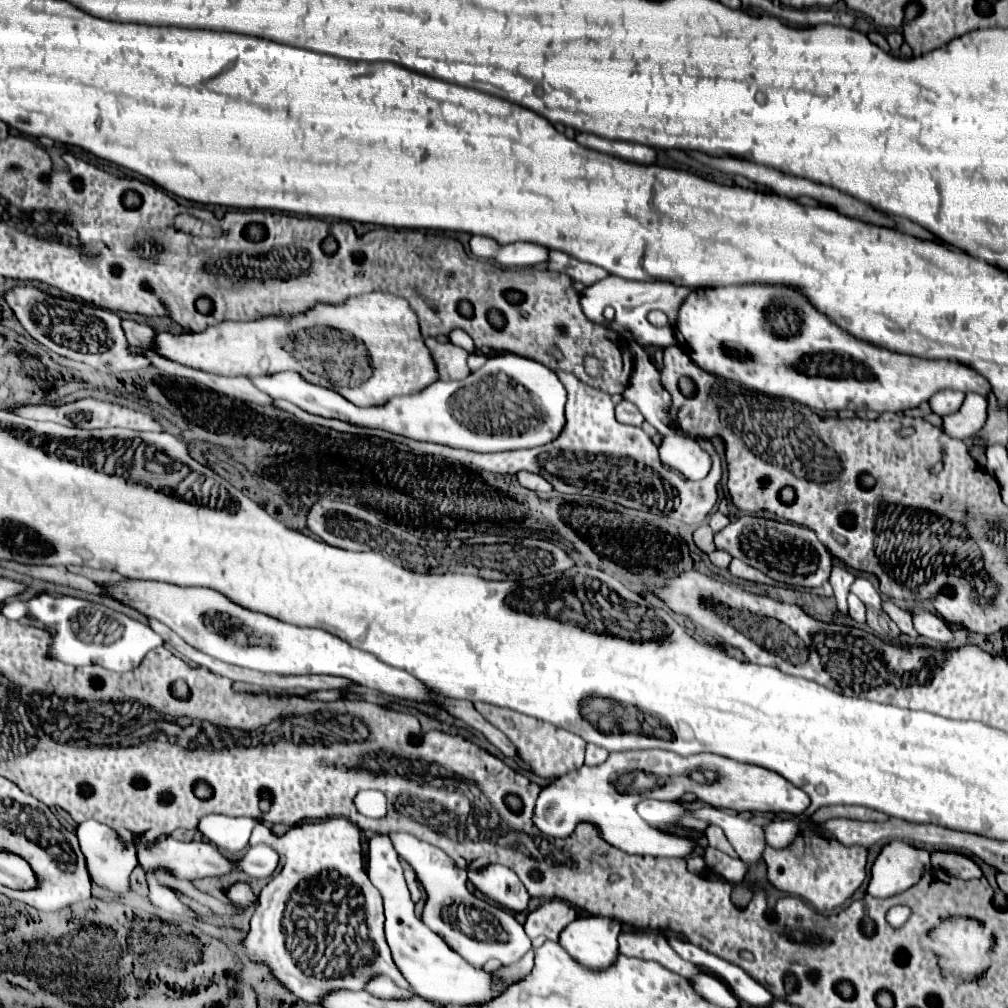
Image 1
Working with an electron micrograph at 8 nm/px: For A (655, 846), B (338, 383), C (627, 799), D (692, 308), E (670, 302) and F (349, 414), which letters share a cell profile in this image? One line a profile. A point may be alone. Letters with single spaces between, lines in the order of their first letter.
A C
B
D
E
F

